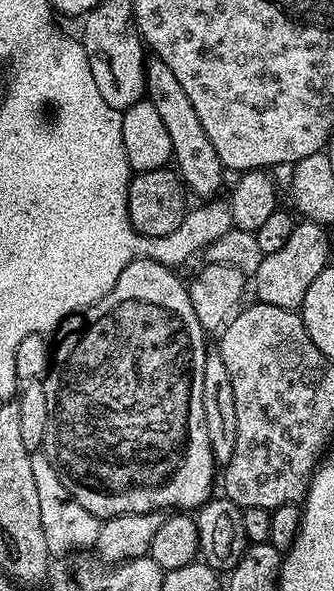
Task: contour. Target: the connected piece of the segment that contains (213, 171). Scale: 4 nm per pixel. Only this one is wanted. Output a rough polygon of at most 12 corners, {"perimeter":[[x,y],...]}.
{"perimeter":[[146,61],[173,162],[191,196],[210,201],[224,168],[192,101],[164,61]]}

